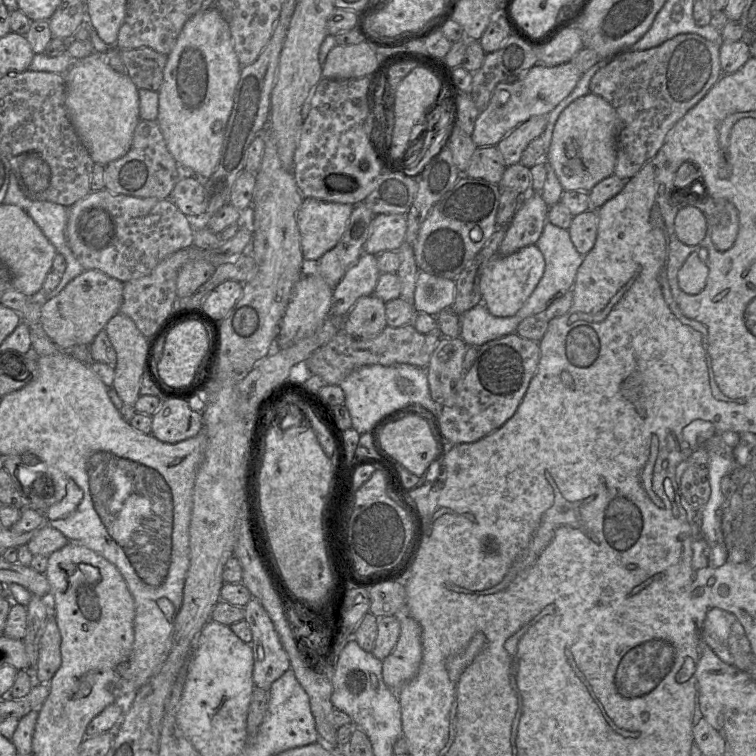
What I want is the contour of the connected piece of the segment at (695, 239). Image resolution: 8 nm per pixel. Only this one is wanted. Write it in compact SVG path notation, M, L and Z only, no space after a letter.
M682 205L674 220L674 231L678 239L686 245L698 245L706 234L704 214L694 206Z

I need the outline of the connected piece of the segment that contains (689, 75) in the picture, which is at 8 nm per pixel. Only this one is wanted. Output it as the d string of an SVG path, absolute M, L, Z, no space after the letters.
M695 33L678 34L648 50L626 50L612 57L590 81L590 92L608 101L620 119L614 175L632 178L662 147L670 129L693 108L721 78L720 44Z

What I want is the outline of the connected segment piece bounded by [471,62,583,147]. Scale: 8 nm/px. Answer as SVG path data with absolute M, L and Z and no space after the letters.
M571 62L555 66L536 64L512 83L496 85L490 102L476 119L471 138L477 147L496 146L518 125L532 116L548 115L577 85L580 72Z

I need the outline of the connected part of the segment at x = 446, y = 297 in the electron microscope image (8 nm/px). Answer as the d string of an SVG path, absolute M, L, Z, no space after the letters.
M419 271L412 305L417 313L436 317L443 309L452 308L455 296L455 281Z

